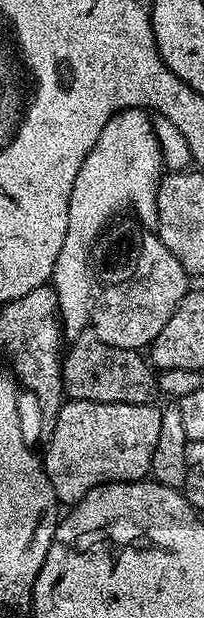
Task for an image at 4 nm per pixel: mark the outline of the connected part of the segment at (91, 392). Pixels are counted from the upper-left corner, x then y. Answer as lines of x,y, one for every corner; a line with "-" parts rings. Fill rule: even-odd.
85,333
71,340
63,356
65,396
95,403
152,403
158,395
157,376
149,360
128,347
131,346
103,339
95,333

